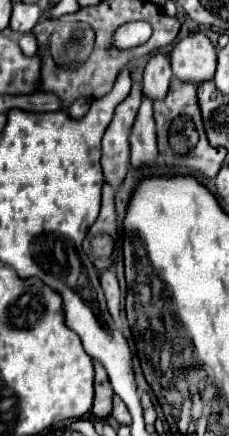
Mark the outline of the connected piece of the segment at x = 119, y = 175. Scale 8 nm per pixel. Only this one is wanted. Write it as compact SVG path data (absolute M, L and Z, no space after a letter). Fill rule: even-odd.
M135 80L131 86L129 96L115 108L113 120L109 122L105 134L103 134L103 154L101 154L101 166L105 180L117 188L119 182L125 178L127 162L129 162L129 130L133 126L137 108L143 100L141 82Z

